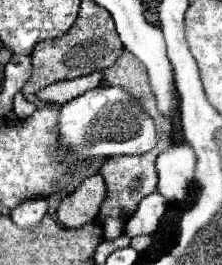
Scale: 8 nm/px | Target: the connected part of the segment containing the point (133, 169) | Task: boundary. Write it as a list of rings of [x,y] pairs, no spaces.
[[[161,132],[157,146],[141,156],[113,156],[107,158],[107,162],[101,166],[101,176],[105,178],[107,184],[107,198],[101,206],[99,220],[103,222],[105,218],[127,218],[137,210],[137,204],[155,190],[157,186],[157,168],[155,160],[161,152],[165,152],[173,144],[173,132]]]

